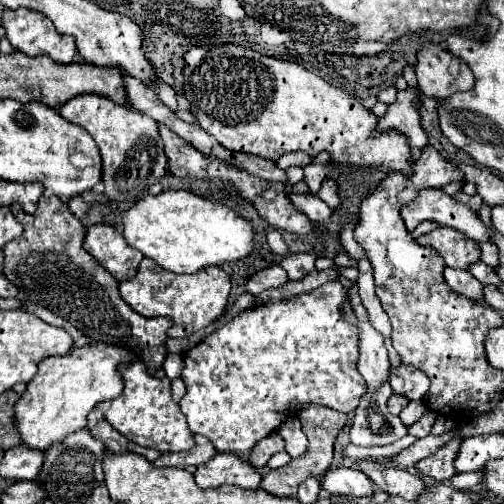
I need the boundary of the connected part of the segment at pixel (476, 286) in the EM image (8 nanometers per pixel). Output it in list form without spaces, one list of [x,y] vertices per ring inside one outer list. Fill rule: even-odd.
[[[445,269],[445,281],[455,293],[465,295],[471,301],[483,299],[483,285],[469,273],[469,271],[459,271],[459,269]]]

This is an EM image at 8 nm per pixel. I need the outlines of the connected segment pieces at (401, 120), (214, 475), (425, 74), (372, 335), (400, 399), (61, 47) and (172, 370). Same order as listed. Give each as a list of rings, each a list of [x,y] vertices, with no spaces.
[[[407,87],[405,91],[399,91],[397,101],[393,105],[389,105],[385,117],[379,119],[379,129],[397,129],[397,131],[401,131],[409,139],[411,147],[415,151],[419,151],[421,147],[427,145],[427,135],[421,129],[419,113],[413,107],[415,97],[417,97],[417,93],[411,87]]]
[[[217,453],[211,461],[197,467],[195,481],[201,489],[211,489],[211,487],[221,487],[221,485],[257,489],[261,475],[247,461],[231,453]]]
[[[423,45],[417,55],[417,81],[425,97],[443,101],[475,85],[473,73],[463,60],[443,51],[439,45]]]
[[[349,299],[341,305],[341,313],[347,319],[347,323],[355,325],[359,329],[359,361],[357,361],[357,369],[363,375],[363,379],[367,381],[367,385],[371,389],[377,389],[381,383],[387,381],[389,375],[389,357],[387,357],[387,349],[383,345],[383,337],[367,323],[359,321],[353,313],[353,307],[349,303]]]
[[[391,395],[391,397],[389,397],[389,403],[387,403],[387,409],[389,409],[391,415],[399,415],[401,409],[403,409],[407,403],[409,403],[407,397],[403,397],[403,395]]]
[[[25,7],[5,9],[3,29],[9,43],[25,55],[47,55],[57,63],[71,63],[77,53],[73,37],[57,33],[45,15]]]
[[[169,353],[163,369],[165,369],[165,373],[167,373],[167,377],[169,377],[169,379],[177,379],[177,377],[181,377],[183,367],[185,367],[185,363],[183,363],[183,355]]]

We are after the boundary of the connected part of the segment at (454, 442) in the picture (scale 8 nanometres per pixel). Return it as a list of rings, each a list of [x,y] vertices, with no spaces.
[[[453,437],[443,447],[439,447],[439,451],[431,453],[431,457],[417,461],[415,469],[437,481],[449,481],[455,475],[453,461],[455,461],[455,453],[459,451],[459,445],[461,445],[461,437]]]

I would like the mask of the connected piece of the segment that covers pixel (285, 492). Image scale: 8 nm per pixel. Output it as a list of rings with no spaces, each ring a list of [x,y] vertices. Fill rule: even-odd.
[[[309,405],[309,407],[303,407],[303,409],[297,409],[297,417],[301,421],[302,430],[304,431],[309,445],[307,445],[307,453],[303,453],[301,457],[297,459],[291,459],[285,467],[281,469],[273,469],[269,471],[263,481],[261,481],[261,489],[265,489],[267,493],[271,495],[277,495],[277,497],[295,497],[297,495],[297,487],[309,479],[309,477],[321,477],[333,463],[334,457],[334,443],[339,429],[345,425],[347,421],[347,415],[345,413],[339,413],[339,411],[333,411],[333,409],[327,409],[327,407],[321,407],[321,405]]]

